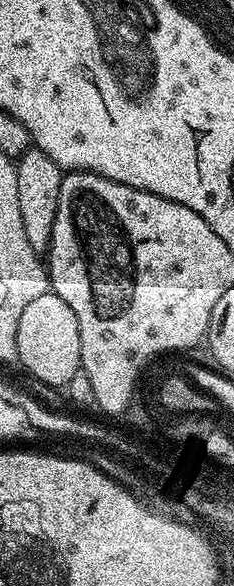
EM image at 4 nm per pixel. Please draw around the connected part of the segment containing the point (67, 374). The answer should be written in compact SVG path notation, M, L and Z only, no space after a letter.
M40 295L35 301L30 301L27 309L23 309L23 317L19 317L17 330L17 358L35 378L49 387L64 388L75 375L81 371L81 346L79 345L79 321L75 321L75 313L71 305L63 301L63 297L54 295Z

